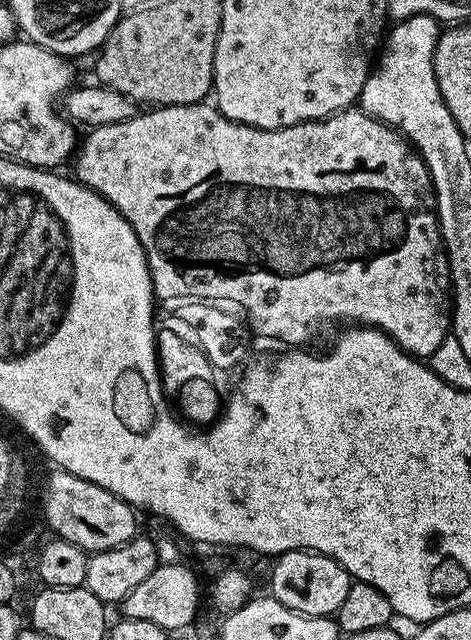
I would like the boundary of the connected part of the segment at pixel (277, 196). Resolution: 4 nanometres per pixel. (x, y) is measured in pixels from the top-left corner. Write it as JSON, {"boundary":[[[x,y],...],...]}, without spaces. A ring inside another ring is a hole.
{"boundary":[[[206,102],[187,106],[159,106],[146,113],[150,114],[138,112],[132,120],[93,127],[73,159],[72,174],[77,181],[116,207],[136,232],[146,253],[155,299],[217,300],[222,304],[235,302],[251,331],[254,329],[262,338],[275,338],[278,342],[287,342],[285,345],[290,348],[305,347],[306,341],[316,337],[321,332],[322,326],[328,325],[329,322],[373,326],[376,330],[384,331],[397,346],[419,360],[429,360],[436,352],[436,348],[444,344],[452,330],[450,260],[447,247],[445,245],[442,247],[444,230],[438,224],[436,195],[434,185],[430,182],[428,168],[418,155],[418,151],[398,131],[385,122],[377,122],[371,114],[365,114],[361,108],[339,110],[337,114],[319,118],[316,122],[301,122],[275,130],[265,130],[240,124],[236,120],[228,120],[228,116],[219,112],[217,105]],[[214,182],[218,182],[218,274],[214,274],[214,266],[202,266],[202,270],[198,270],[198,266],[182,266],[178,258],[170,262],[170,238],[162,234],[162,214],[170,214],[170,210],[178,214],[178,210],[186,210],[186,206],[202,206],[202,198],[206,198],[206,190],[210,190]]]}

